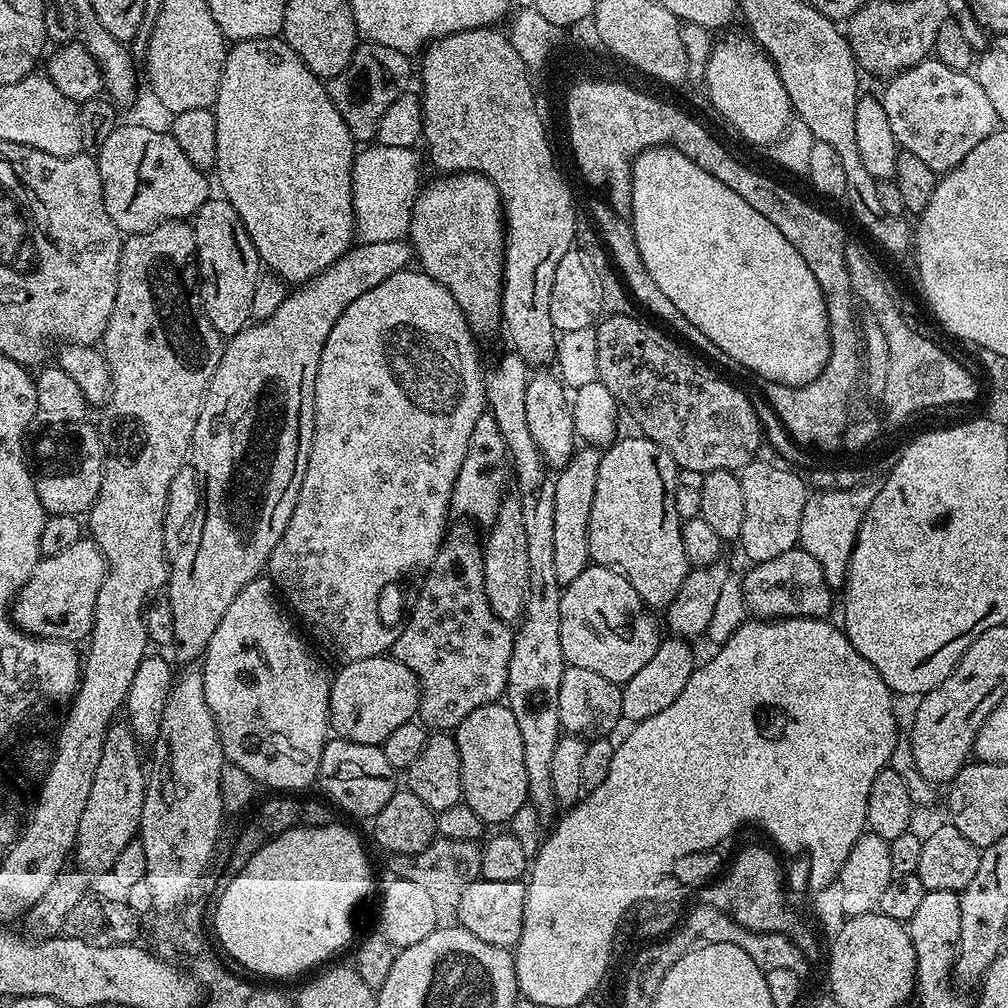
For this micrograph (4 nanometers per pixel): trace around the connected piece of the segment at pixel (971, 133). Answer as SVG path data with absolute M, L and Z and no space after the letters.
M929 58L918 62L904 72L897 72L885 84L888 85L884 88L882 99L897 145L903 151L914 154L914 158L926 162L926 166L930 166L930 170L937 174L956 168L958 162L962 162L962 158L966 158L966 154L970 154L970 150L974 150L974 146L982 142L982 138L995 132L998 127L994 106L990 103L990 97L983 92L982 86L978 86L975 75L950 70L950 66L946 66L941 60Z

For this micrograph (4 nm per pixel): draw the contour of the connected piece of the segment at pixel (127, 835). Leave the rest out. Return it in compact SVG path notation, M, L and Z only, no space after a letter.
M114 722L108 727L108 737L102 746L102 759L98 762L98 770L94 770L94 786L90 786L90 798L86 798L86 807L82 809L82 822L78 822L74 860L81 864L76 863L81 869L107 873L114 866L118 854L122 854L122 849L137 839L146 787L146 760L140 757L140 748L141 741L137 740L127 723Z

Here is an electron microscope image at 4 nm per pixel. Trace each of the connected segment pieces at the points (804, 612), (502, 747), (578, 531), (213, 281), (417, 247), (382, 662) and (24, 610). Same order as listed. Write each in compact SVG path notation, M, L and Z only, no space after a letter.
M795 547L770 558L761 564L753 563L752 569L744 576L744 604L751 615L765 620L785 620L786 618L814 618L819 620L829 615L832 608L834 589L826 582L822 566L818 566L805 548Z
M504 702L478 706L478 710L466 714L464 721L454 729L454 735L460 755L463 803L468 804L485 825L507 825L514 814L529 803L526 750L514 714Z
M596 446L577 447L566 466L555 473L554 486L554 571L563 586L574 582L582 570L590 567L590 506L594 506L594 486L602 452Z
M209 198L196 211L194 227L199 303L221 337L237 336L252 320L250 305L254 282L262 271L260 256L254 250L254 242L250 242L250 234L246 234L246 226L242 226L242 218L238 218L238 210L226 199Z
M454 172L440 178L437 184L425 183L412 204L412 217L406 236L414 249L418 264L420 260L419 267L430 278L442 282L442 286L446 286L450 294L454 294L454 302L458 302L473 333L483 338L490 335L495 328L497 331L502 324L500 307L504 289L506 221L504 205L500 203L500 195L494 182L477 172Z
M391 655L362 658L343 665L340 673L332 676L332 689L330 690L330 706L328 719L330 728L339 739L363 744L383 745L386 738L402 722L413 719L420 710L420 681L402 662L398 662Z
M90 538L74 542L74 546L62 550L62 554L43 557L36 563L36 570L30 579L16 593L10 609L12 621L24 632L29 632L31 636L41 636L43 640L87 641L92 634L94 606L98 602L98 590L105 575L104 556L100 553L100 547Z

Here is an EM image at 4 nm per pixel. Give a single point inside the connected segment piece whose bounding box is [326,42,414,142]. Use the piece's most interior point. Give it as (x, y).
(375, 75)

